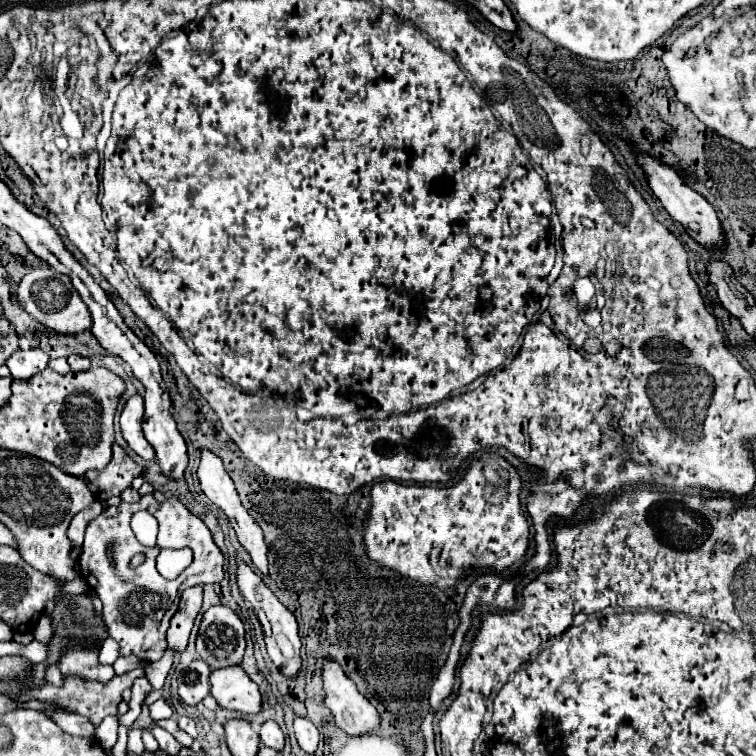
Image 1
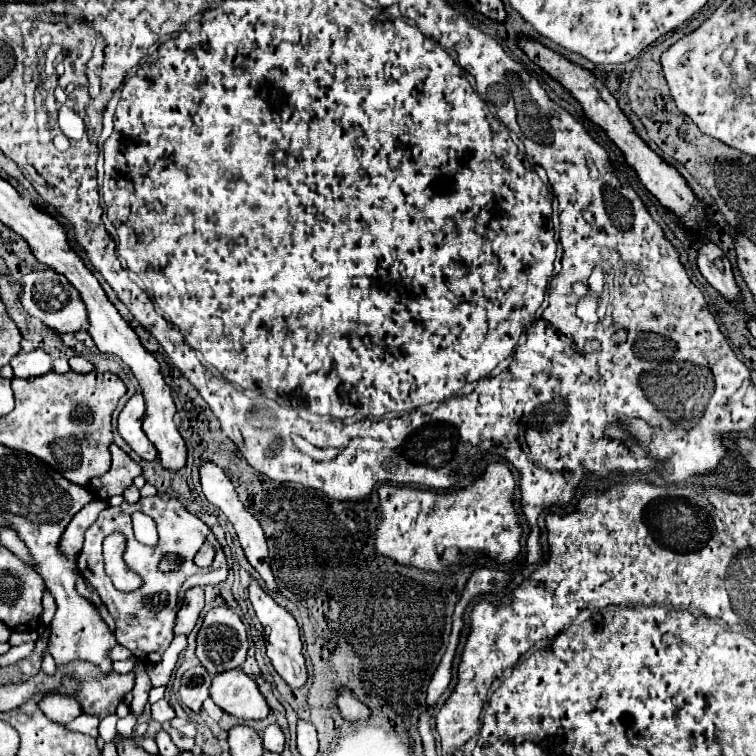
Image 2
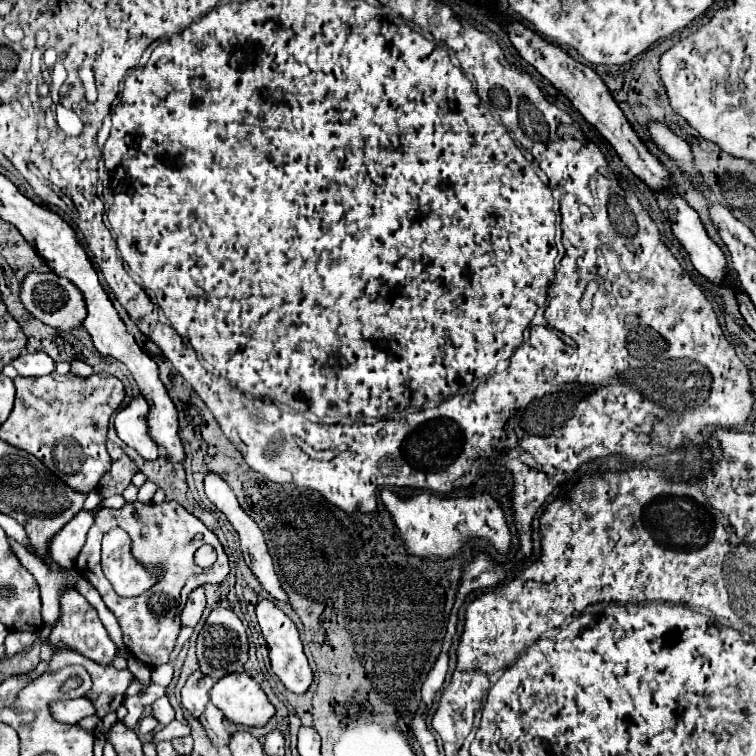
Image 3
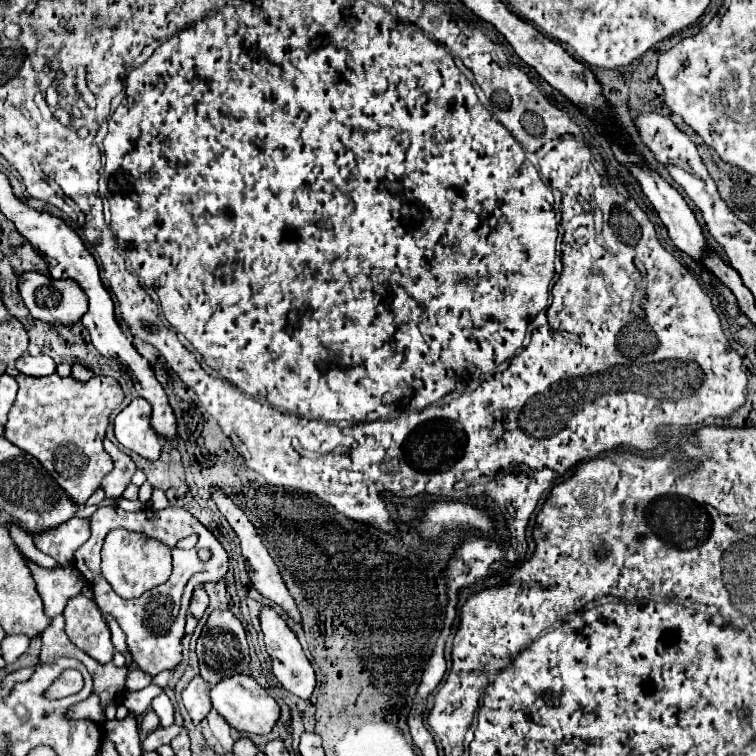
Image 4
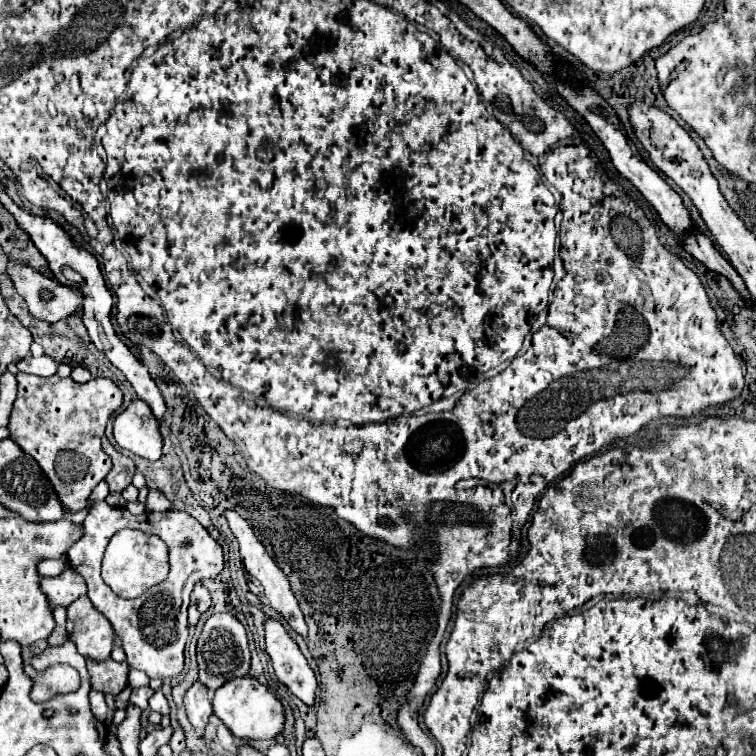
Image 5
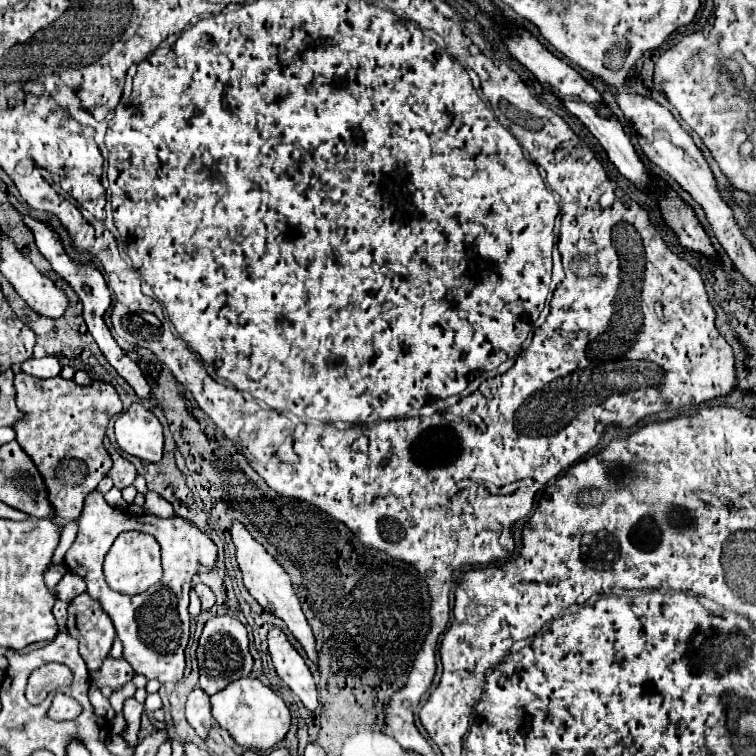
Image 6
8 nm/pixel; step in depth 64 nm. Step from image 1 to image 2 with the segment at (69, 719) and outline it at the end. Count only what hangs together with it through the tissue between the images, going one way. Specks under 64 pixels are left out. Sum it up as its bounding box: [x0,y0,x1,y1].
[66,714,100,738]

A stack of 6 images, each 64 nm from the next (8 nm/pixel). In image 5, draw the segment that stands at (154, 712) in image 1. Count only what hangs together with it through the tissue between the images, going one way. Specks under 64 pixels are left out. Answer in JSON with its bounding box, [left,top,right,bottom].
[148,690,170,726]

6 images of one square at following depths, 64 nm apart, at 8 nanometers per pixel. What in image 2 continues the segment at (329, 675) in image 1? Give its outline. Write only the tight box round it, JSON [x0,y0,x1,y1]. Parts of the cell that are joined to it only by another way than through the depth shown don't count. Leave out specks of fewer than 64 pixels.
[336,690,370,722]

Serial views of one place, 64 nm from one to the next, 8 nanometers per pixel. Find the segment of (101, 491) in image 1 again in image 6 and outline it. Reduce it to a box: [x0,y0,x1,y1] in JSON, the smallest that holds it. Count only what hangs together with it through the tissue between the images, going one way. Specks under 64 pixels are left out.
[104,442,138,490]

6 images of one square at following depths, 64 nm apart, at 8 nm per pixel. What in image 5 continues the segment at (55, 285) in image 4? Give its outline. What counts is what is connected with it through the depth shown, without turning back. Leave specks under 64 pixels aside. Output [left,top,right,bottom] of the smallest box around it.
[8,262,84,320]

